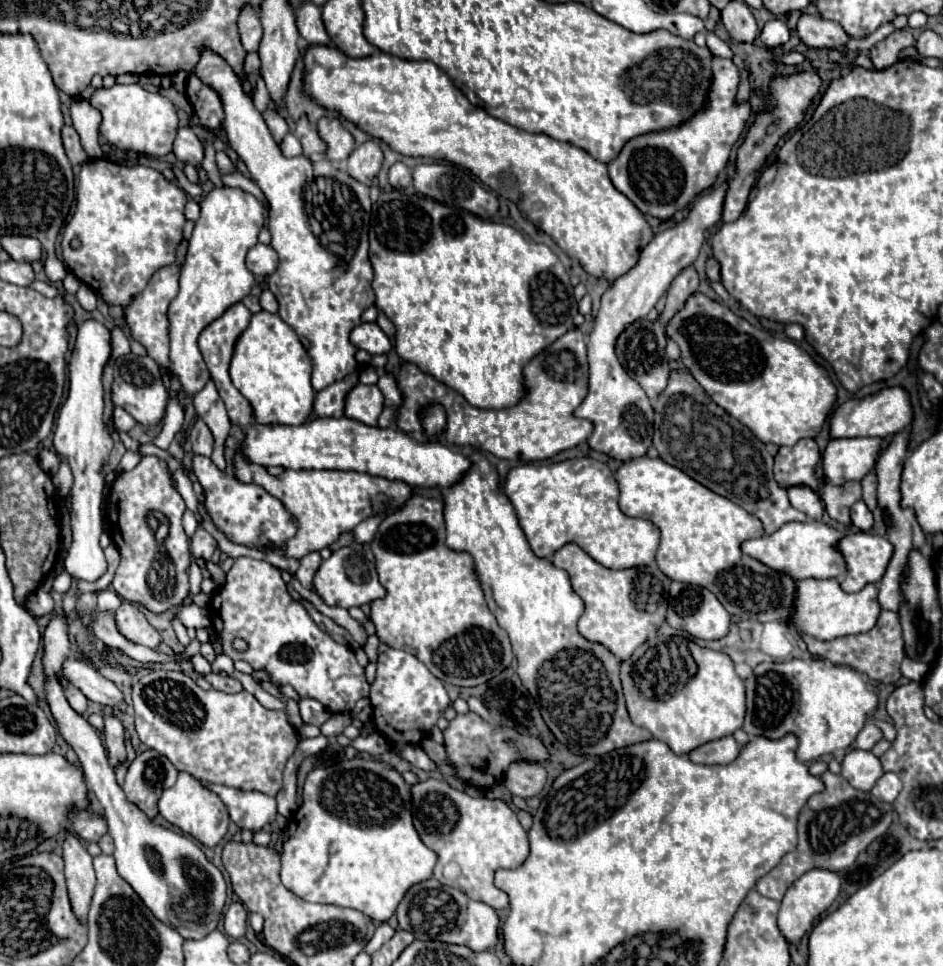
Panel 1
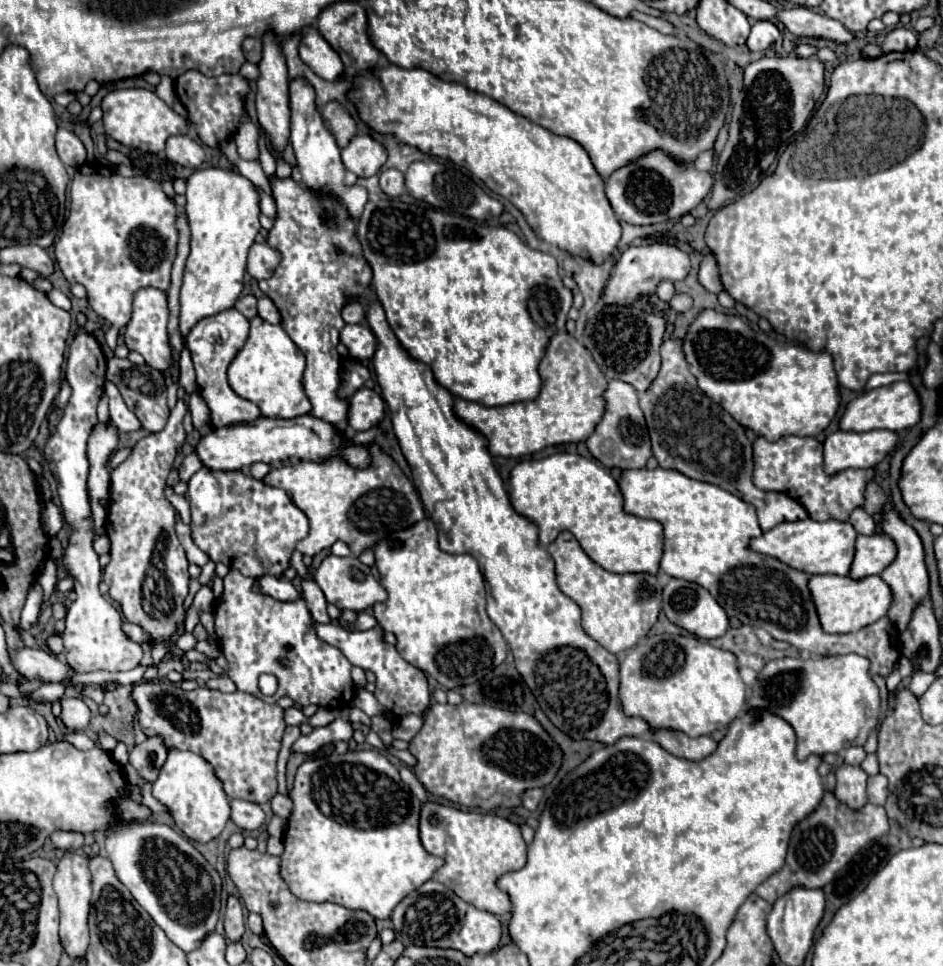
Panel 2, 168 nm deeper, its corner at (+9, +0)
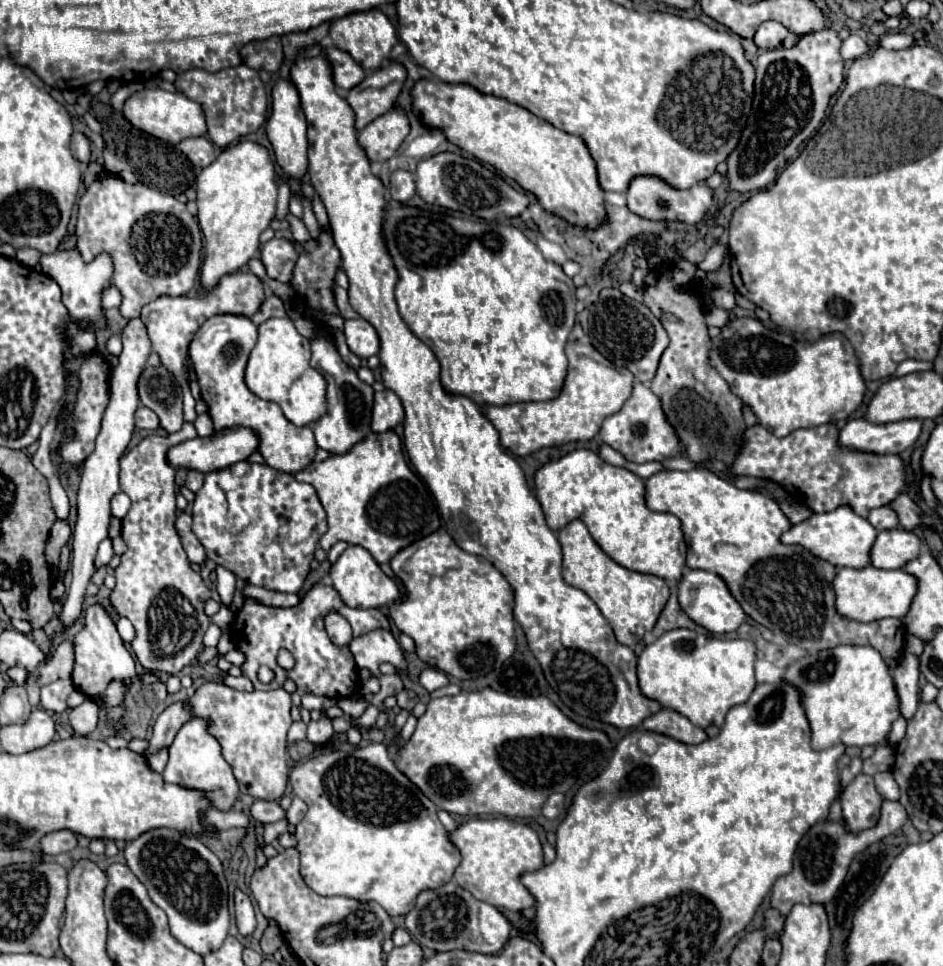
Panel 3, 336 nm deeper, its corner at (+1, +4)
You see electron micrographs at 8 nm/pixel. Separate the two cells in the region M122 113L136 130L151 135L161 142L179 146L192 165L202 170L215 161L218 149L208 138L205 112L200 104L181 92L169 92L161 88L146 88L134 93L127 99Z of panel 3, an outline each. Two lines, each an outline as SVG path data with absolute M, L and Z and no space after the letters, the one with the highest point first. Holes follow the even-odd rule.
M146 88L127 99L122 113L136 130L151 135L161 142L178 146L184 139L202 137L208 134L205 112L200 104L181 92L169 92L161 88Z
M207 135L184 139L178 146L182 153L189 158L192 165L200 170L213 163L218 153L217 147L214 146L214 143Z

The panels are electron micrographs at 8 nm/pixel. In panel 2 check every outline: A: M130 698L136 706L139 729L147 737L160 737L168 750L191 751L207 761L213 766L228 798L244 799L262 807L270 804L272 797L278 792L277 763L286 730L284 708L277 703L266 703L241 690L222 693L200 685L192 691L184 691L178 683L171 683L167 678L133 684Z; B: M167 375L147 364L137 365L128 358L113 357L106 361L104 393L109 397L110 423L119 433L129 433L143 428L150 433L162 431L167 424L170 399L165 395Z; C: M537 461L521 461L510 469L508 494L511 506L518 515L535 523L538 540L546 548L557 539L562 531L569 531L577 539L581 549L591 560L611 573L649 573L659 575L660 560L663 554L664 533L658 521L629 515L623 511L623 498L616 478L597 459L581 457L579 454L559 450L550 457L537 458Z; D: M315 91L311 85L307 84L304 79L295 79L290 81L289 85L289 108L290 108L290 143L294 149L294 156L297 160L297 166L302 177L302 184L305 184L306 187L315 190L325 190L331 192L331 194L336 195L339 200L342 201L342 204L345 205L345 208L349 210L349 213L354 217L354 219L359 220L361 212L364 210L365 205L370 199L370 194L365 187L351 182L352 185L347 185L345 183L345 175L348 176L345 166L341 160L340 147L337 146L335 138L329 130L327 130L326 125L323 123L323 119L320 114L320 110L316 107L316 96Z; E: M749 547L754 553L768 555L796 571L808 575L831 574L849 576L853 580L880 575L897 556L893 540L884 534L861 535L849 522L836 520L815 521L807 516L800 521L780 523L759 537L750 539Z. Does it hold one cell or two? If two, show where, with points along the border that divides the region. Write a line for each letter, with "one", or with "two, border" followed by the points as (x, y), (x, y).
A: one
B: two, border (106, 381), (110, 380), (115, 385), (120, 397), (136, 416), (141, 427)
C: one
D: one
E: two, border (858, 534), (854, 541), (854, 552), (848, 575)

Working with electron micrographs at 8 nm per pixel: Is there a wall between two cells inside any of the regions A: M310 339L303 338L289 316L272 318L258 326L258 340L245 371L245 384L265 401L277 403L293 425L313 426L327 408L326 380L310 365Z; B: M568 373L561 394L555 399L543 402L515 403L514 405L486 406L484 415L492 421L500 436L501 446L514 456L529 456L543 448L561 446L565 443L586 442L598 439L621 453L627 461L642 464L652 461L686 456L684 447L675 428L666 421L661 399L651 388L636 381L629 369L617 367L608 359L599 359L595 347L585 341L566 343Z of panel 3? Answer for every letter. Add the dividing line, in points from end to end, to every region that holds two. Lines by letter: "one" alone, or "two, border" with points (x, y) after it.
A: one
B: two, border (634, 379), (631, 392), (626, 401), (621, 408), (609, 415), (600, 424), (597, 438)

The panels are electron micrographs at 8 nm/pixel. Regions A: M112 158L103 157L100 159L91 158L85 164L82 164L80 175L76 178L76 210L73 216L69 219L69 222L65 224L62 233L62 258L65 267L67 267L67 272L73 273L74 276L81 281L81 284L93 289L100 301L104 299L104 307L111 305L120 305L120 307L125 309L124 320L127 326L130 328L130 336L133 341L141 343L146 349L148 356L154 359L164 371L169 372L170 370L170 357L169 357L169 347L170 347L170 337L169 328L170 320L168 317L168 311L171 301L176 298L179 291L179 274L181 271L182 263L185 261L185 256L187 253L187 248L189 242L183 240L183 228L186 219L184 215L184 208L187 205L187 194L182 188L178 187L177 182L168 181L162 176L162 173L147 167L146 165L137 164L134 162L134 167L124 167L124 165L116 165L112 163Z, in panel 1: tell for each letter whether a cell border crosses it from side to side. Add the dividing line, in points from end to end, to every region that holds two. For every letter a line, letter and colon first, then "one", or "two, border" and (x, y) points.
A: two, border (183, 240), (176, 248), (175, 260), (171, 264), (160, 268), (125, 307), (125, 310)

